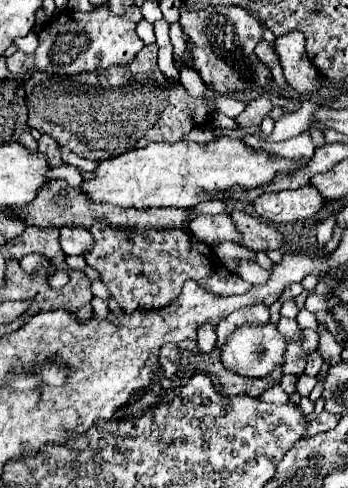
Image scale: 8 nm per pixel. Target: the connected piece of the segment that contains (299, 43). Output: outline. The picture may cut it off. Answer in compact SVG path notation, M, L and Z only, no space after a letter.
M290 32L274 40L276 54L280 56L280 64L284 70L286 82L300 92L300 96L308 96L316 90L316 66L308 60L304 50L304 36L300 32Z

